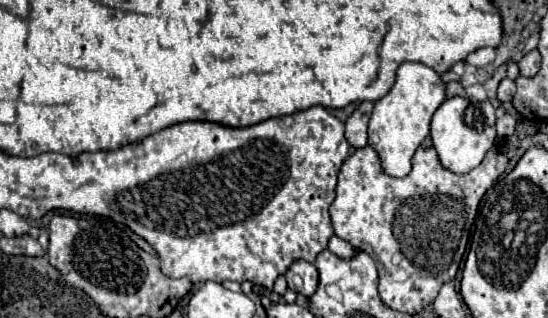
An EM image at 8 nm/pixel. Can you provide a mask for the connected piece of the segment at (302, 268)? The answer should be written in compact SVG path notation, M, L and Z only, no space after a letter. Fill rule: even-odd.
M295 261L295 263L287 269L285 277L287 277L289 289L293 289L293 291L297 291L297 293L301 293L301 295L305 295L305 297L311 297L311 295L315 293L315 289L317 289L317 283L319 283L319 273L317 273L315 265L309 263L309 261ZM293 275L299 275L299 277L301 277L303 283L301 283L299 287L293 285Z

